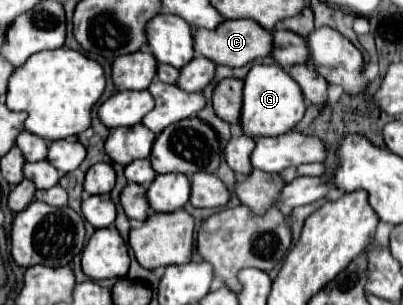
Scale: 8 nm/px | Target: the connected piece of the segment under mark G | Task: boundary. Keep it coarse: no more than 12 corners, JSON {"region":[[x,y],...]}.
{"region":[[277,63],[245,77],[247,137],[283,135],[305,113],[299,85]]}

